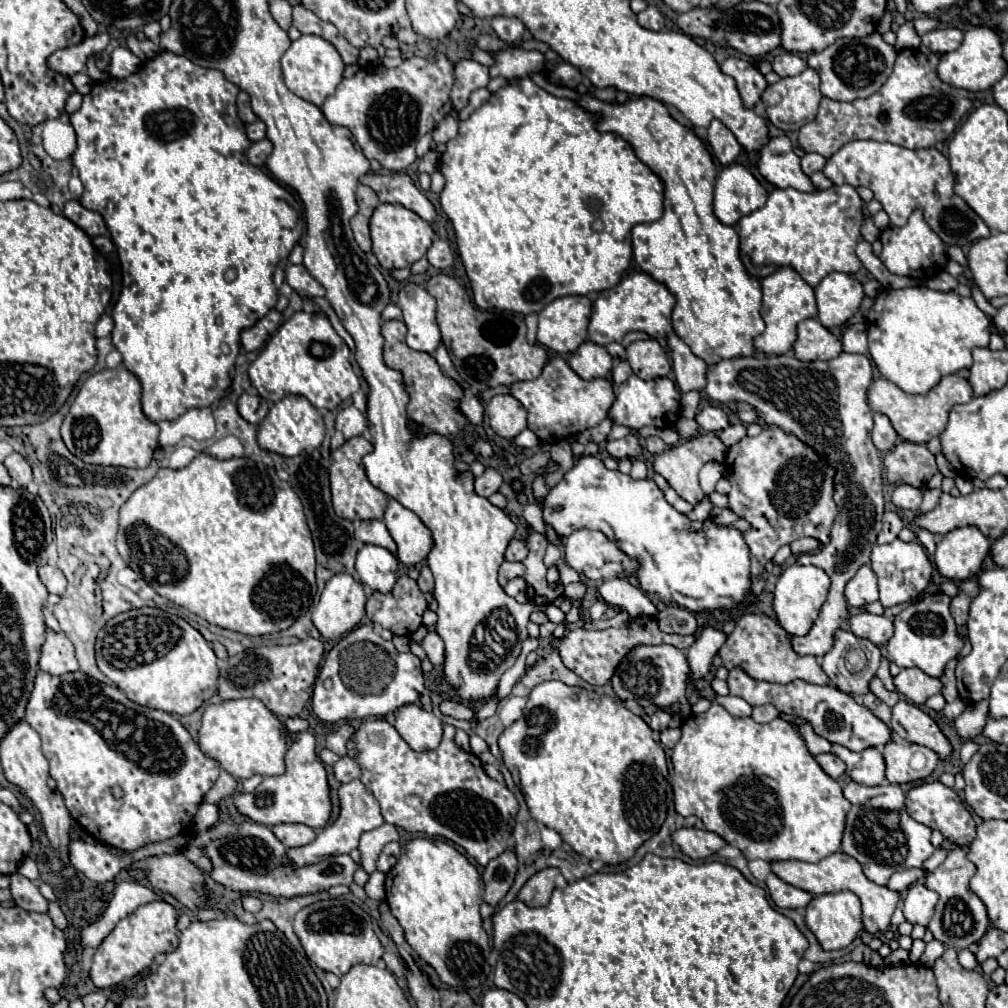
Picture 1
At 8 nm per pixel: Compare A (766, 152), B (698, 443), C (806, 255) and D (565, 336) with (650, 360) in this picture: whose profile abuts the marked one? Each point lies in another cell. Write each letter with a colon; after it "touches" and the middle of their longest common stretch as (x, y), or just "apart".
A: apart
B: apart
C: apart
D: apart

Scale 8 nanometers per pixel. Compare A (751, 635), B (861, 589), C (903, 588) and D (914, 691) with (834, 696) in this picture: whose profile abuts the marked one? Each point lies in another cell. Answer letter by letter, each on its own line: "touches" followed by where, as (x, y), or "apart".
A: touches (777, 682)
B: apart
C: apart
D: apart

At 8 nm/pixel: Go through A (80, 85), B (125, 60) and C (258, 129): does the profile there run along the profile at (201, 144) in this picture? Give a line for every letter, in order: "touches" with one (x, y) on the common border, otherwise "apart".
A: touches (90, 90)
B: touches (129, 75)
C: touches (246, 134)

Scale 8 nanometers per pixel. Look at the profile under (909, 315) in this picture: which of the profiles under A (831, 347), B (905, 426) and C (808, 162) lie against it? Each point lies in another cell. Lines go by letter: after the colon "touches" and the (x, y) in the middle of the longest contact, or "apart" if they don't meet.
A: apart
B: touches (914, 393)
C: apart

